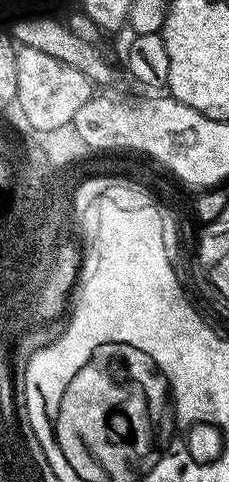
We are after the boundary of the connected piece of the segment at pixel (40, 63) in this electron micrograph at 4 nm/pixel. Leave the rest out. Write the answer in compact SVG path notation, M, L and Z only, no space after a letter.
M23 47L16 51L16 100L22 103L23 114L32 128L51 131L54 127L72 124L74 115L94 96L91 81L74 67L66 67L62 59L54 59L42 51Z

